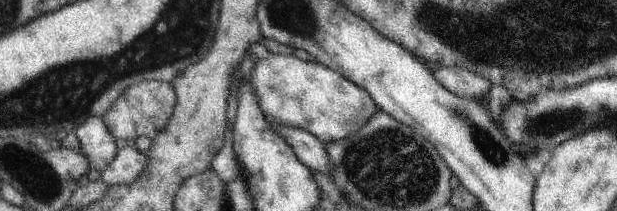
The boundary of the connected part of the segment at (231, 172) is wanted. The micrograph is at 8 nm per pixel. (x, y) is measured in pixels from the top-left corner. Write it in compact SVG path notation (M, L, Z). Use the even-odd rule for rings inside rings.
M234 101L234 103L230 105L230 109L228 109L228 121L230 121L230 126L226 127L226 131L224 131L224 145L211 163L211 168L225 183L236 179L236 177L239 176L240 169L240 166L235 160L235 151L233 150L234 117L237 117L236 101Z

